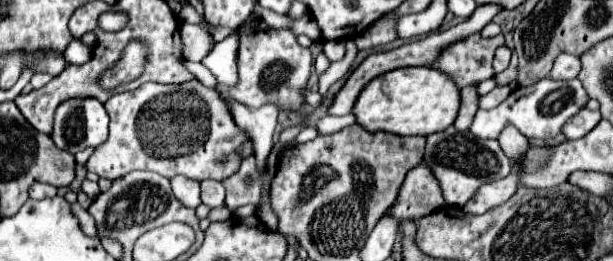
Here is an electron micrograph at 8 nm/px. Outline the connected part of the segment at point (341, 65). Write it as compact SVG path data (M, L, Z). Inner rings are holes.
M348 40L346 42L346 54L344 54L344 58L340 62L332 62L330 68L322 76L319 76L319 93L322 96L328 92L334 82L338 82L340 78L344 78L348 74L348 70L352 68L352 62L356 58L356 52L358 52L356 44L352 40Z

